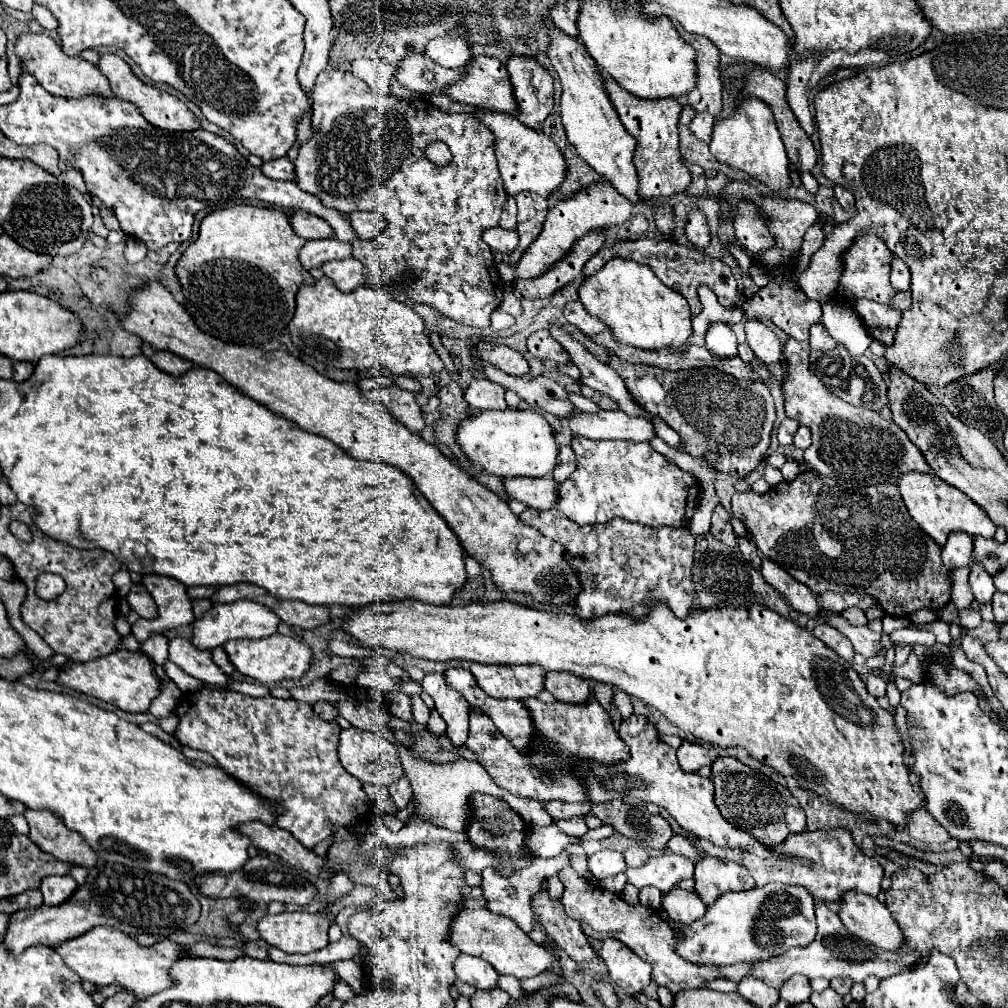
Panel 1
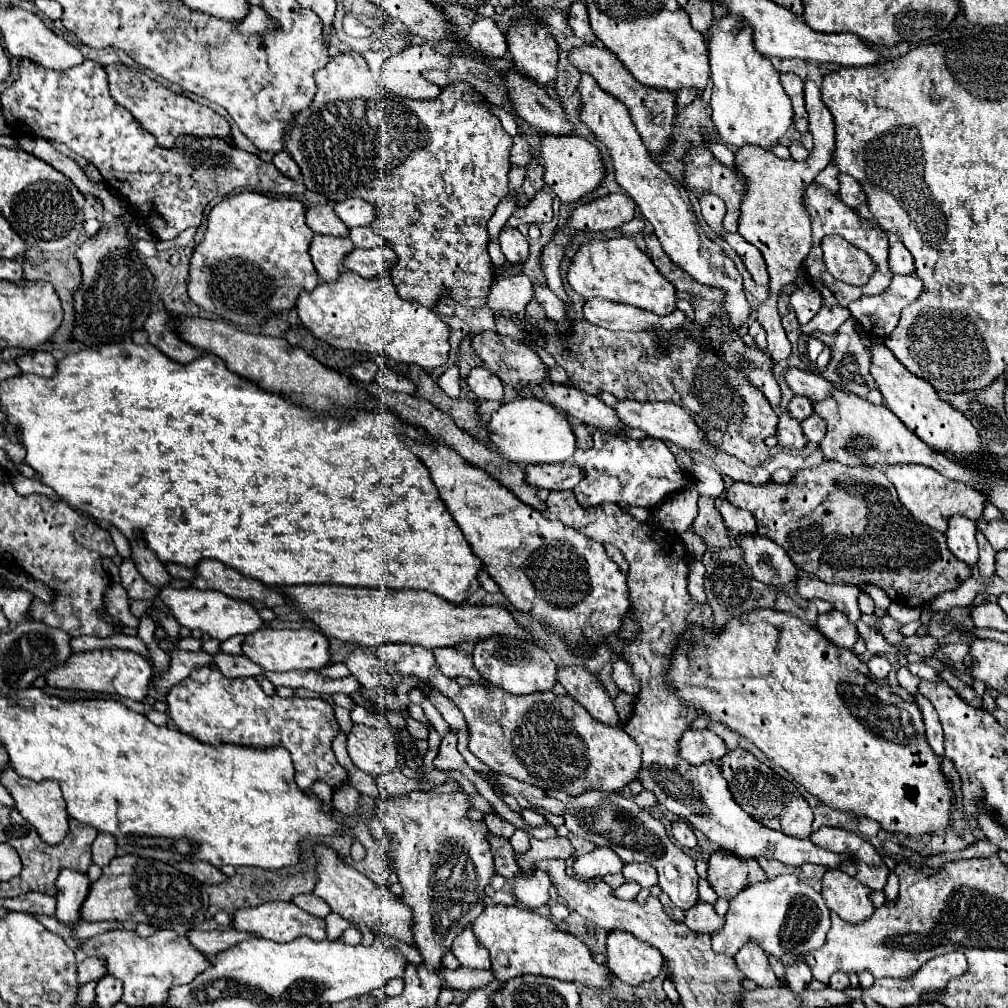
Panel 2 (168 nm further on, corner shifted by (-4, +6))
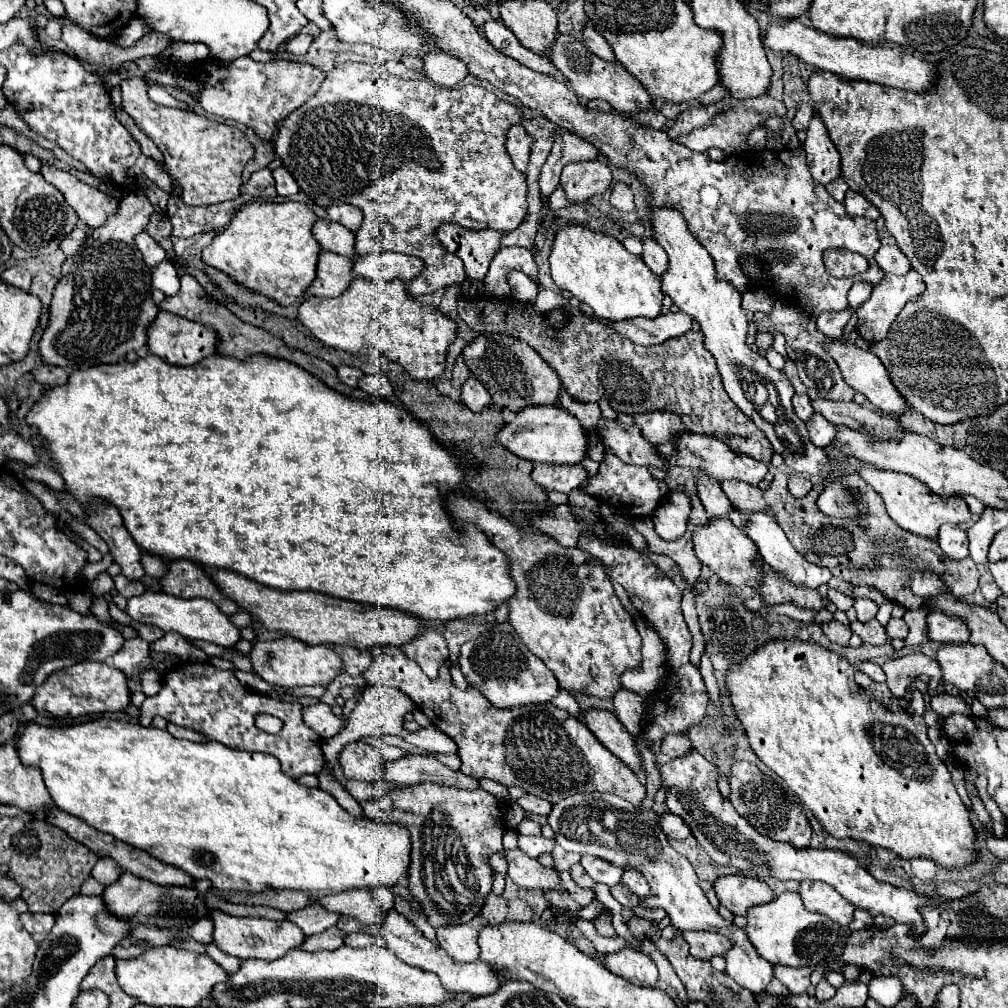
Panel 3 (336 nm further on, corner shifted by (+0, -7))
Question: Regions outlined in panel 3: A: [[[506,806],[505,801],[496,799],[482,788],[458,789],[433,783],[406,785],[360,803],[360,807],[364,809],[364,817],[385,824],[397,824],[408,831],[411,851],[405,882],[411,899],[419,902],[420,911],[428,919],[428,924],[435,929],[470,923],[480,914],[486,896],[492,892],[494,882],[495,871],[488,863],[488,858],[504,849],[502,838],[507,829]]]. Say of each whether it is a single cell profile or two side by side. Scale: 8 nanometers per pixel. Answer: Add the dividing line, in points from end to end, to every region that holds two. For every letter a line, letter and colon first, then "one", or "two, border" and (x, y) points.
A: one

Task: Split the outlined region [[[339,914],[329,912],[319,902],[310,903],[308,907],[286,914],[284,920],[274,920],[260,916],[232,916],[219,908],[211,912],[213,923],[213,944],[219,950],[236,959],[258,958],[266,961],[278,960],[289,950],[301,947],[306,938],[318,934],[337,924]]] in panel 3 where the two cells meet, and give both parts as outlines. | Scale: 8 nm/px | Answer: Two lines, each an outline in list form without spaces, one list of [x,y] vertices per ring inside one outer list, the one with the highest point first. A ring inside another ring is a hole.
[[[314,902],[299,911],[288,912],[286,919],[296,924],[308,937],[335,926],[337,920],[340,919],[340,915],[329,912],[319,902]]]
[[[219,908],[211,912],[213,944],[219,950],[236,959],[258,958],[266,961],[278,960],[289,950],[301,947],[307,936],[288,919],[274,920],[260,916],[232,916]]]

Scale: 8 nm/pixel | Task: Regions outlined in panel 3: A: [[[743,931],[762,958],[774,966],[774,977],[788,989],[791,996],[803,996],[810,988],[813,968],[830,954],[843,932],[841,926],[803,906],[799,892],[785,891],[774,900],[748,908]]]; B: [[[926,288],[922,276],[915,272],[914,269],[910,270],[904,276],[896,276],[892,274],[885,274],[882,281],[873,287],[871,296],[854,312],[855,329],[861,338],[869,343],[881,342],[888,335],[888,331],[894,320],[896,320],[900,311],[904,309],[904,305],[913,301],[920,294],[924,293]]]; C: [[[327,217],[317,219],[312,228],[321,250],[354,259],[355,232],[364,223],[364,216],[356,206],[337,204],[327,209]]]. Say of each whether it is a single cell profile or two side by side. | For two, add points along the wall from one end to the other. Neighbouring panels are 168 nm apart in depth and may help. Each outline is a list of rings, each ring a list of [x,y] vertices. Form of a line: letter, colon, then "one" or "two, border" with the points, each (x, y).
A: two, border (774, 967), (776, 965), (813, 967)
B: one
C: two, border (327, 218), (341, 223), (354, 232)

